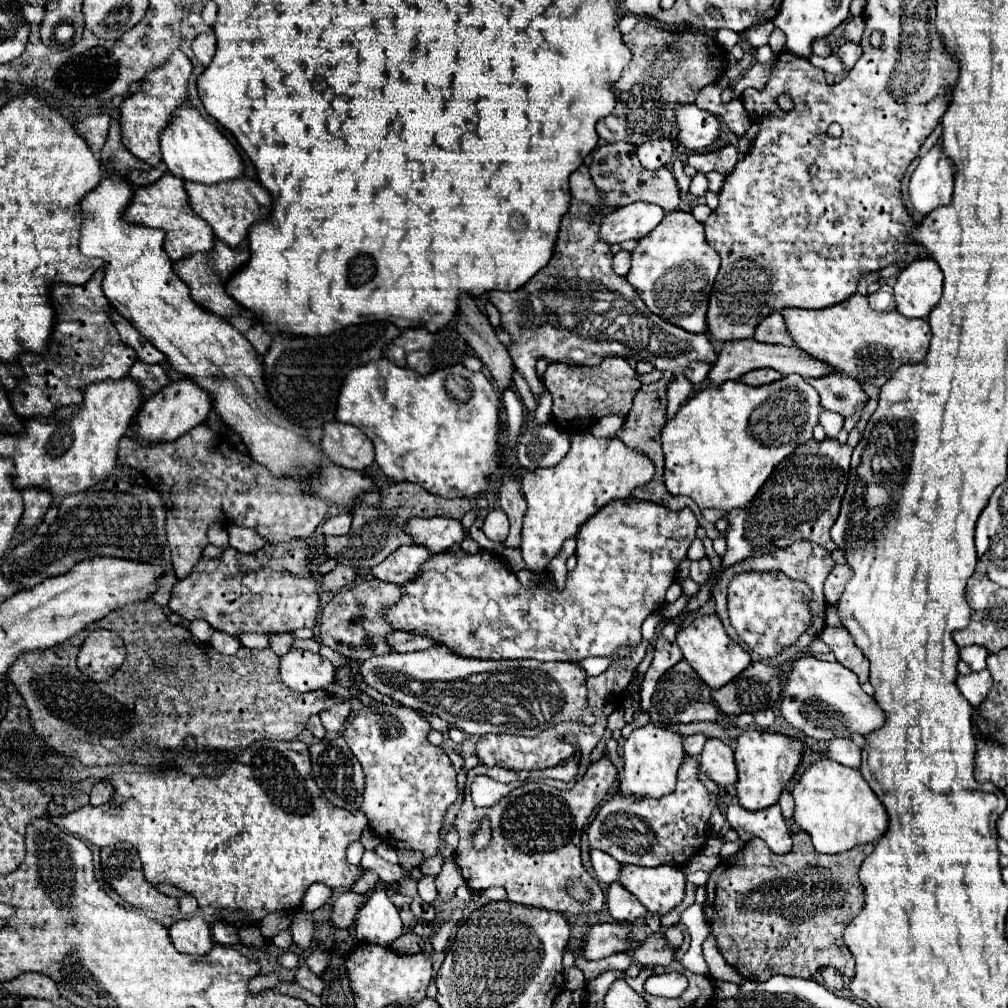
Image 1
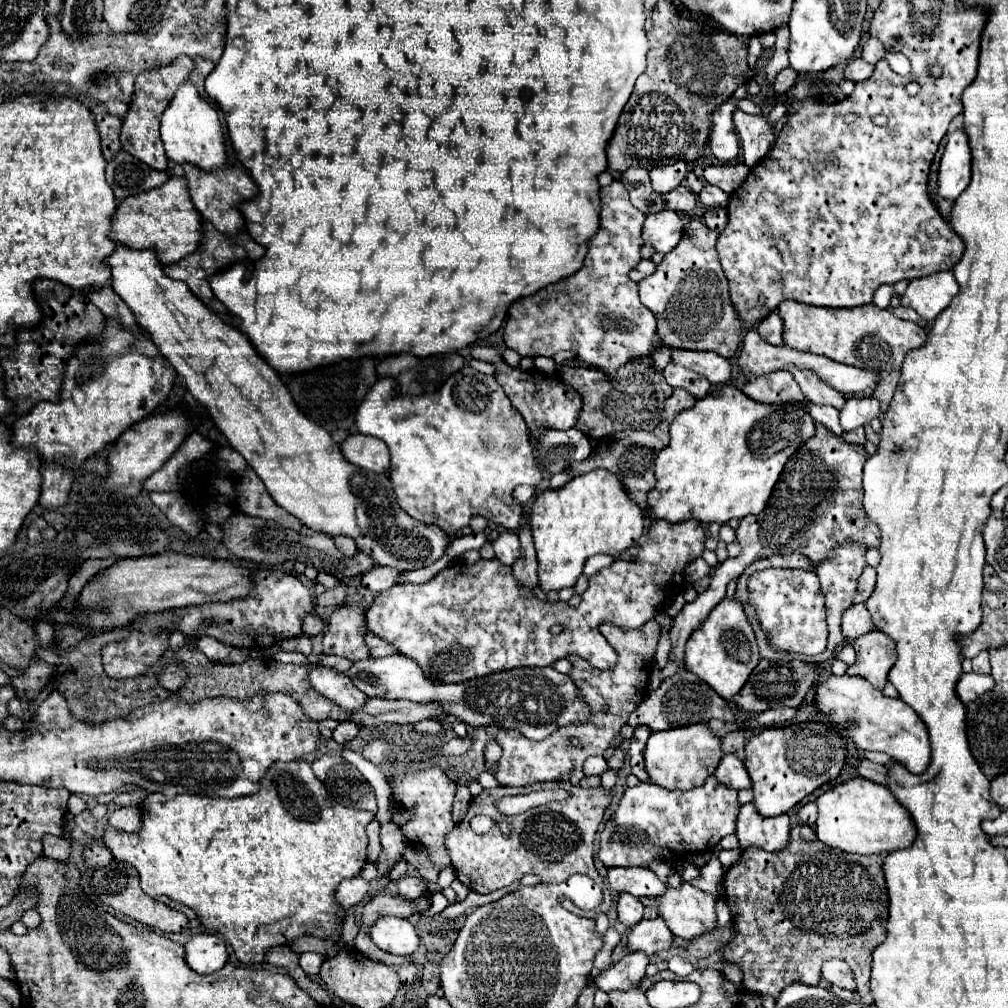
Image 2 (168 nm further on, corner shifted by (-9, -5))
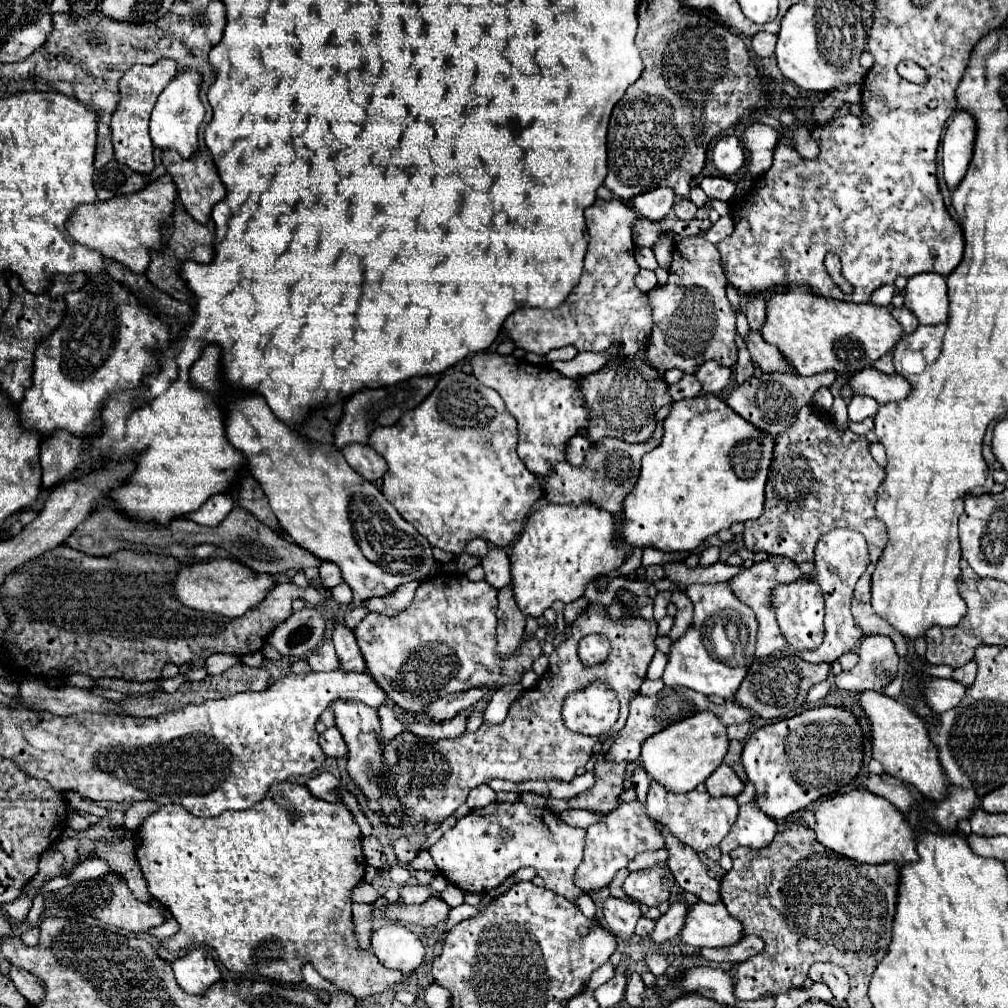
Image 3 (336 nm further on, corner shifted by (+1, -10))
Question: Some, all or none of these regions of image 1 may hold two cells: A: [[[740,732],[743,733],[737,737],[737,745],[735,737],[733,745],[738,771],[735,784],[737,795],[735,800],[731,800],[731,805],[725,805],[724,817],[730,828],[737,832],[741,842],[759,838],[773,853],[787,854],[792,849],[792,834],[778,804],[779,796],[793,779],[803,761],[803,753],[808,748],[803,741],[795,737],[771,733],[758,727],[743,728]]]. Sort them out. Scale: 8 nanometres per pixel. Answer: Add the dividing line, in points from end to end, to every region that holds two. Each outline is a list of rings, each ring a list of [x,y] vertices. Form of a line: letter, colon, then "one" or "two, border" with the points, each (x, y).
A: two, border (734, 800), (749, 810), (777, 804)

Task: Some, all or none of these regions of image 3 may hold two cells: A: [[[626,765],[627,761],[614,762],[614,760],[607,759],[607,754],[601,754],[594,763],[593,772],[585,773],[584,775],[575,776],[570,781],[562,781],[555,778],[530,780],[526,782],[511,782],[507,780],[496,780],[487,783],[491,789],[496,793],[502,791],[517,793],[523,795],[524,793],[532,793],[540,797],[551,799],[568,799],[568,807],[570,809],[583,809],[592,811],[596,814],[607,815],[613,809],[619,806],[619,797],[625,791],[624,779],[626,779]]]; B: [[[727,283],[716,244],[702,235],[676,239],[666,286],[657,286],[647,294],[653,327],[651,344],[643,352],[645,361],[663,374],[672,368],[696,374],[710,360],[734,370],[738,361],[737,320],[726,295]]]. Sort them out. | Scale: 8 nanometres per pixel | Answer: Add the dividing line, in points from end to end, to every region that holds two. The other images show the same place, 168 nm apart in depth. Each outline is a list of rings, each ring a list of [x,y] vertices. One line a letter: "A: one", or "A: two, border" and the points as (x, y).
A: two, border (593, 772), (594, 781), (592, 784), (568, 799)
B: one

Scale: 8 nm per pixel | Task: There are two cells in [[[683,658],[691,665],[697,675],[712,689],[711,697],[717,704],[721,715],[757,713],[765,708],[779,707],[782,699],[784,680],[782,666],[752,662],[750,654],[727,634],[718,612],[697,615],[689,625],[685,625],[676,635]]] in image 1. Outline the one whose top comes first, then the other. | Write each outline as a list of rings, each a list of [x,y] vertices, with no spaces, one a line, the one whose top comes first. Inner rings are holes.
[[[718,612],[697,615],[689,625],[680,629],[676,635],[676,642],[681,648],[683,658],[712,690],[719,689],[738,678],[738,675],[752,663],[750,654],[727,634]]]
[[[752,662],[738,675],[738,678],[719,689],[712,690],[712,700],[717,704],[723,717],[733,715],[732,718],[736,718],[741,713],[754,714],[765,708],[775,709],[779,707],[782,699],[785,680],[783,672],[782,666],[773,667],[761,662]]]

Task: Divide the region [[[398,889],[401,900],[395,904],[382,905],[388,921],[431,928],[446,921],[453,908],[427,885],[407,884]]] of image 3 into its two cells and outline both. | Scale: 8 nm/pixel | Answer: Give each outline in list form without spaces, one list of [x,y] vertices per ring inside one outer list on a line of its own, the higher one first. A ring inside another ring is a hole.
[[[407,884],[399,887],[400,902],[405,905],[420,905],[432,897],[433,890],[427,885]]]
[[[433,893],[432,897],[420,905],[405,905],[401,902],[382,905],[383,914],[388,921],[401,923],[405,926],[415,925],[423,928],[435,927],[449,917],[450,907],[439,894]]]

